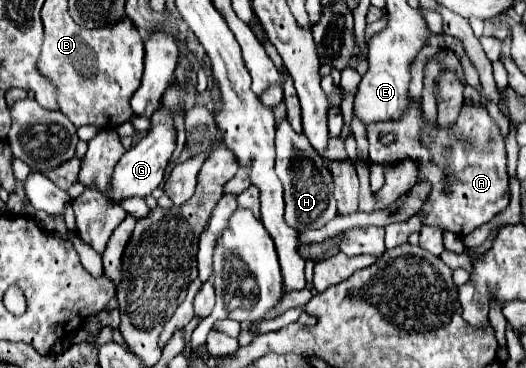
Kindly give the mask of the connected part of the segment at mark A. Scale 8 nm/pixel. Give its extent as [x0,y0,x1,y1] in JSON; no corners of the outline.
[366,96,510,236]

